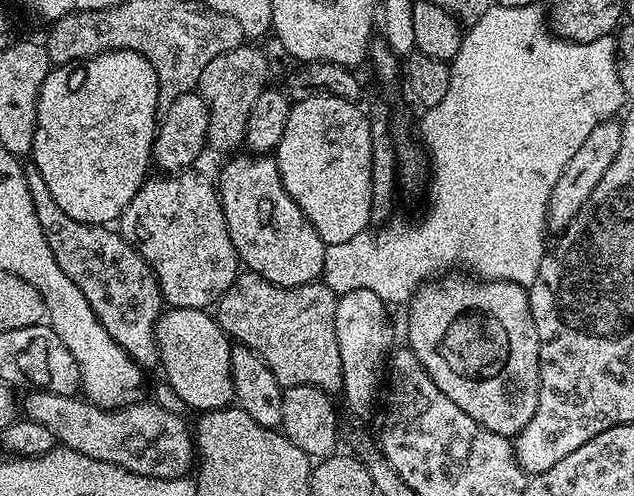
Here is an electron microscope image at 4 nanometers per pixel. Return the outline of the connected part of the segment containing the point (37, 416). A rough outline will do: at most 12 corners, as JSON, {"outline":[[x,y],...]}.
{"outline":[[31,390],[25,418],[61,446],[153,479],[191,474],[191,424]]}

